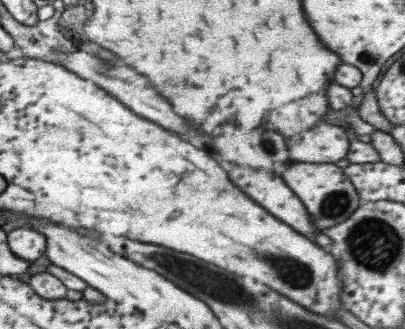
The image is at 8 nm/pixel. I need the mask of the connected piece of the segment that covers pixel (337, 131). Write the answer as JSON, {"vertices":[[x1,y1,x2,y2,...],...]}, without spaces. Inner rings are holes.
{"vertices":[[321,124,287,142,291,160,317,164,335,164,349,152,351,134,345,127]]}

